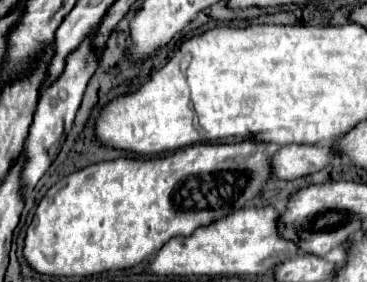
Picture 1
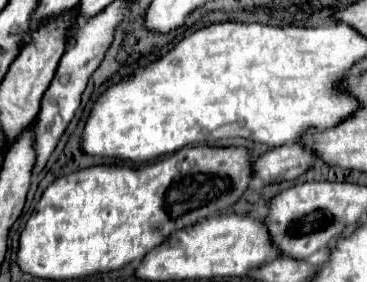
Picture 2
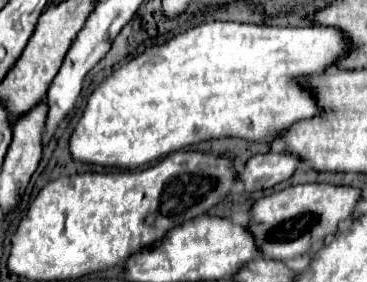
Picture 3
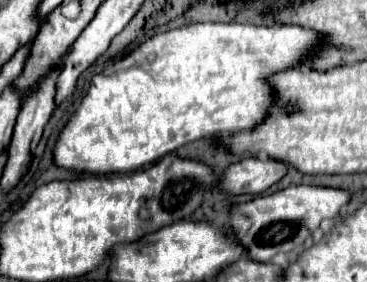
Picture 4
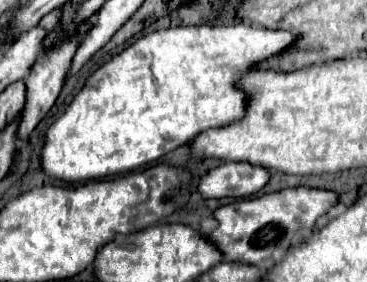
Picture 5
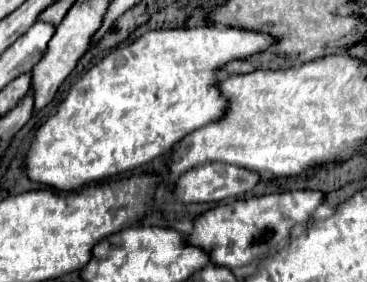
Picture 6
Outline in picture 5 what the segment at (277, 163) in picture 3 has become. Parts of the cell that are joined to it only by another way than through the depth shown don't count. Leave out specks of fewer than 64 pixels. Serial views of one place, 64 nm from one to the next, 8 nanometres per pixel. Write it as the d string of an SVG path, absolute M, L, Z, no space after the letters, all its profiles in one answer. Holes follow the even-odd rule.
M224 162L200 178L198 190L206 198L240 198L262 190L270 180L270 170L248 162Z

